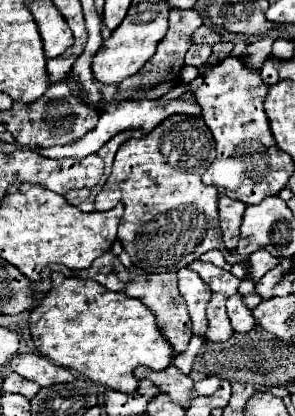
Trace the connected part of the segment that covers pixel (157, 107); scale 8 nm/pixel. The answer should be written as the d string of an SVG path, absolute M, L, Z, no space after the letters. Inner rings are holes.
M124 100L118 106L106 106L100 114L98 126L94 130L90 130L82 140L76 140L74 144L66 144L66 146L54 146L54 148L36 148L42 156L48 158L84 158L88 154L98 152L98 148L102 144L106 144L112 136L116 136L122 130L130 130L130 128L138 128L142 132L150 132L158 122L162 122L164 118L172 116L172 114L188 114L188 116L196 116L200 114L200 106L192 104L192 102L184 102L184 100Z

